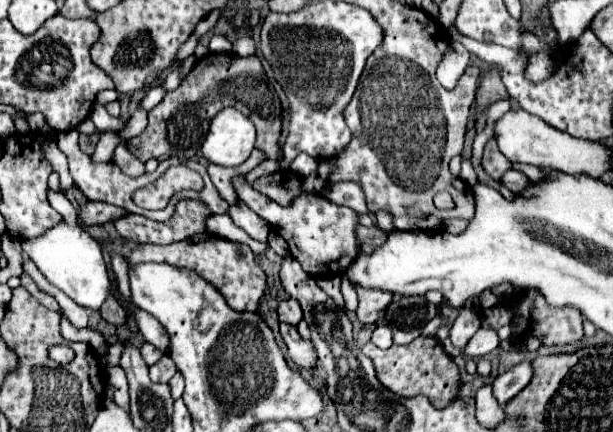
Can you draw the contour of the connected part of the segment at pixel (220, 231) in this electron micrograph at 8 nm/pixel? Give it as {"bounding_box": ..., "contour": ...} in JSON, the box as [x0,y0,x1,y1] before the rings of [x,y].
{"bounding_box":[206,214,266,254],"contour":[[[213,214],[206,220],[206,231],[218,237],[226,238],[233,242],[247,244],[255,254],[264,254],[266,243],[252,239],[244,230],[238,228],[228,214]]]}

